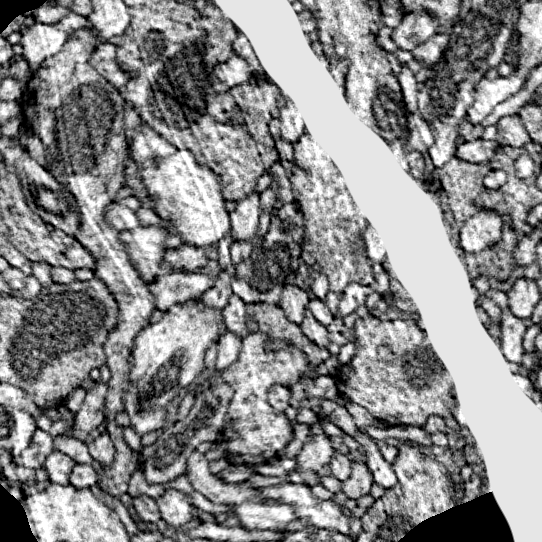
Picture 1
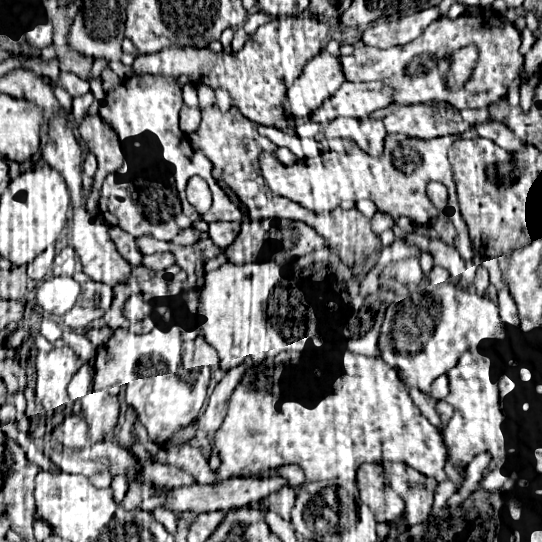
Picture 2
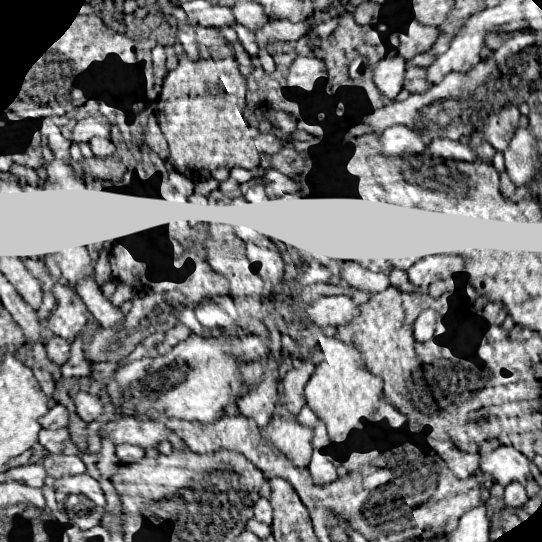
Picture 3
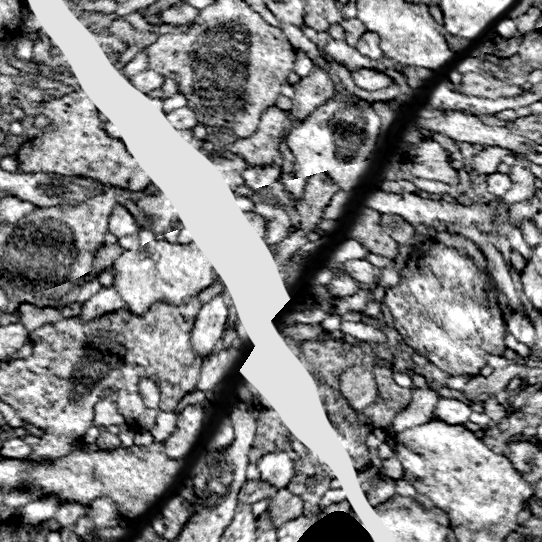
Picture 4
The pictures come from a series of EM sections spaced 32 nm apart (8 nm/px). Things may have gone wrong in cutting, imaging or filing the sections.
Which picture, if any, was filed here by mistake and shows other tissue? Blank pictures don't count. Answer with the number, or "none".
2

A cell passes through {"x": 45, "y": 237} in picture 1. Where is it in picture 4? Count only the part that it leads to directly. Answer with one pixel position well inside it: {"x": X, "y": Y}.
{"x": 75, "y": 144}

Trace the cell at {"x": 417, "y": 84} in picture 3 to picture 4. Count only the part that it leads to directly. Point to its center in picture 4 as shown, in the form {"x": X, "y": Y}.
{"x": 254, "y": 492}

